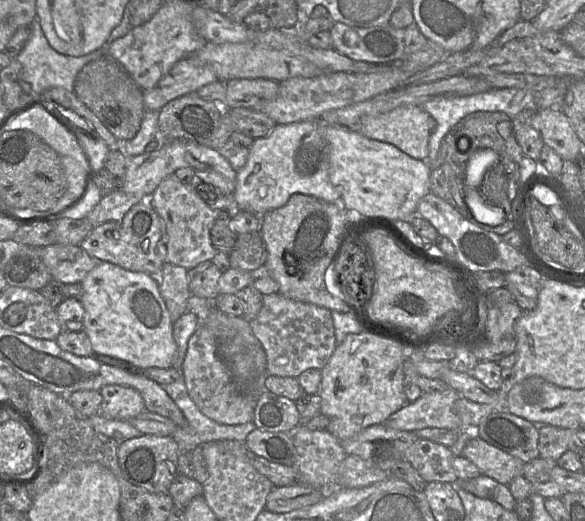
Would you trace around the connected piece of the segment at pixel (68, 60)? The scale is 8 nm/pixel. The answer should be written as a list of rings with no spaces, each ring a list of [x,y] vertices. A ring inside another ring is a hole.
[[[38,18],[29,26],[31,29],[30,38],[16,59],[22,65],[24,81],[30,84],[36,97],[53,87],[62,87],[69,91],[74,91],[75,79],[80,70],[92,60],[108,53],[110,44],[104,45],[102,48],[83,56],[75,57],[61,54],[54,50],[49,44]]]

